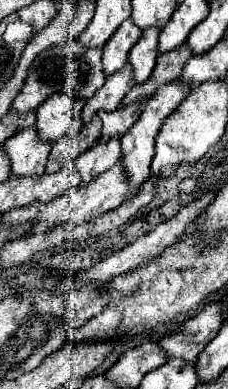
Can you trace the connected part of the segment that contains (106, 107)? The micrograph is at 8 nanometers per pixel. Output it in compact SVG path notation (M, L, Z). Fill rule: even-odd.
M122 67L116 75L110 75L104 87L90 99L82 109L82 123L90 123L98 111L114 111L120 105L120 99L132 89L132 67Z

